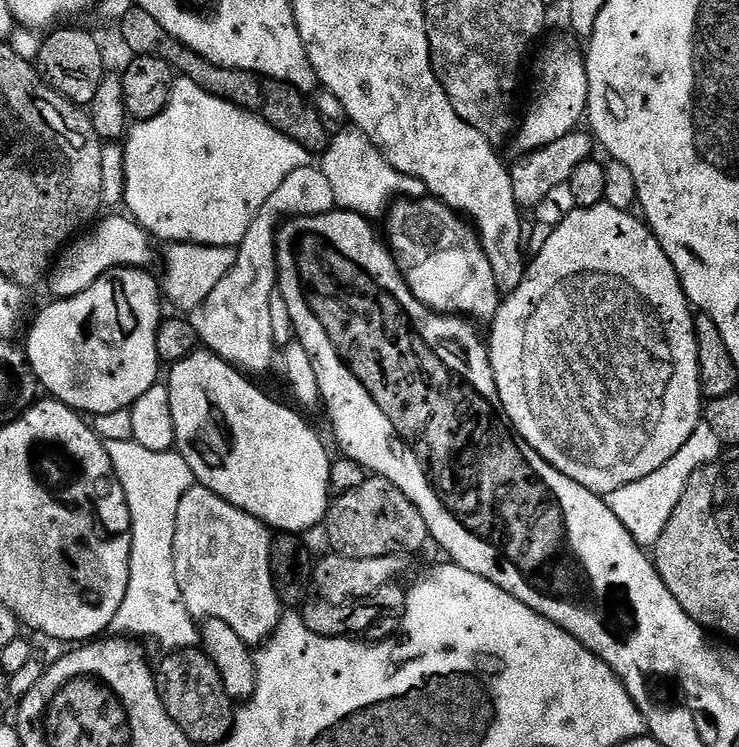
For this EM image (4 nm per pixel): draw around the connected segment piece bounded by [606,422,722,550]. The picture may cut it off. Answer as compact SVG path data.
M701 422L686 442L686 446L682 446L682 450L678 450L678 454L674 454L670 462L666 462L658 470L654 470L654 474L638 482L607 493L606 499L610 510L618 514L618 522L622 522L626 530L630 530L630 534L641 548L651 549L662 538L662 532L666 530L666 524L670 522L670 516L674 514L690 478L701 466L712 463L721 454L722 445L718 438L714 438L714 430L710 430L708 424Z

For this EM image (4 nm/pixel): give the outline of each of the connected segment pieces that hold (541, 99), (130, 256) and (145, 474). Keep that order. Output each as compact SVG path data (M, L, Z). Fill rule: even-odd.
M556 40L540 56L536 64L536 93L528 104L528 109L522 112L514 137L517 153L527 154L542 146L550 146L550 142L558 142L558 138L566 138L566 134L577 131L581 127L588 111L588 62L583 51L580 52L572 44L564 40Z
M112 216L109 220L101 219L91 229L92 236L81 235L61 251L50 269L53 297L68 300L72 296L82 294L94 281L108 272L113 272L115 268L144 270L149 267L147 264L152 260L153 241L135 220L124 216Z
M135 440L114 442L107 445L108 457L114 466L114 474L126 494L126 502L132 519L132 553L130 554L130 578L126 586L126 598L114 621L115 631L128 638L145 636L157 640L167 650L191 648L198 640L198 624L186 610L182 590L178 590L178 578L174 570L174 534L178 518L178 502L191 493L194 477L190 466L180 457L179 451L155 452L138 446Z

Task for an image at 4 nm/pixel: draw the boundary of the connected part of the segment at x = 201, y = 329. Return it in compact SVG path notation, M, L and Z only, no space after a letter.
M320 166L294 170L294 174L288 175L282 182L282 186L278 186L278 190L274 190L274 194L266 198L266 206L262 206L254 222L250 222L250 230L246 230L246 238L242 238L242 242L238 245L236 261L230 274L226 274L226 278L222 278L222 282L218 282L218 286L210 290L210 294L202 301L200 307L191 313L190 319L194 330L200 335L200 343L207 351L222 357L226 363L233 364L245 374L264 372L271 366L272 355L275 352L277 355L278 352L278 345L274 338L274 326L270 326L270 298L277 295L278 292L276 233L281 224L295 217L324 216L335 208L334 189L330 187L324 169Z

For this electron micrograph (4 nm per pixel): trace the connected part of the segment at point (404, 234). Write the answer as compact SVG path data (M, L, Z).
M400 198L388 209L387 220L386 243L404 275L404 281L418 302L441 314L459 314L476 322L495 320L496 311L502 303L502 293L494 282L494 270L490 270L490 258L486 258L480 237L465 217L435 198Z

